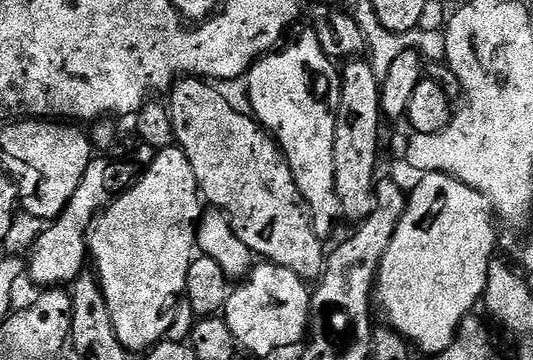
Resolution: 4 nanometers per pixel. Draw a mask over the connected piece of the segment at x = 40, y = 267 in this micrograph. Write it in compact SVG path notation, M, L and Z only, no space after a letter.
M94 157L90 161L70 203L38 237L37 244L33 247L33 260L30 258L27 263L28 278L33 278L38 283L38 288L57 289L62 285L72 284L82 275L87 267L87 236L98 214L104 211L116 196L130 191L141 178L142 168L137 168L131 160L109 158L113 157Z

